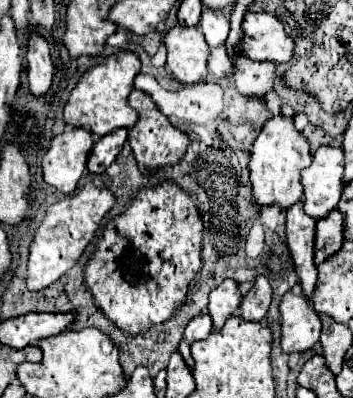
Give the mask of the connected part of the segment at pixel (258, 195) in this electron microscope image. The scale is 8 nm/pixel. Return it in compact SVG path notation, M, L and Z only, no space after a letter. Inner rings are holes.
M272 116L260 130L254 146L252 146L252 158L250 158L250 180L254 190L254 202L258 206L270 206L278 204L282 208L290 208L294 202L302 196L300 186L300 174L304 168L308 168L312 162L312 154L308 148L308 138L296 130L294 116Z

